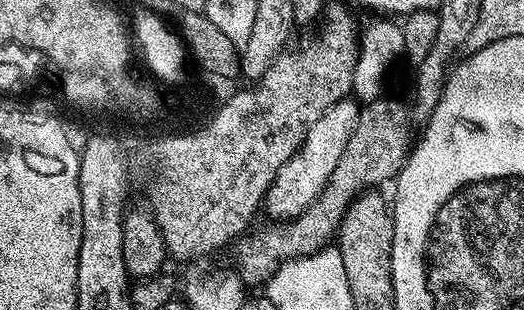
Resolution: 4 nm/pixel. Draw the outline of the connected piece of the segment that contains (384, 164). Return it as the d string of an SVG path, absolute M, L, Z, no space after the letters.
M379 97L358 110L357 124L349 135L347 149L343 149L343 157L339 157L339 165L326 181L319 198L308 209L284 225L269 225L273 227L267 228L266 231L254 230L236 240L235 270L246 284L264 285L288 259L310 255L320 247L330 246L338 227L341 226L341 218L345 216L345 211L358 194L374 185L381 185L377 183L383 182L384 179L392 180L400 171L411 150L410 108L397 99L385 98Z

